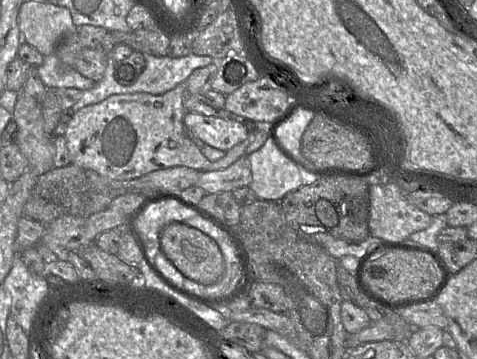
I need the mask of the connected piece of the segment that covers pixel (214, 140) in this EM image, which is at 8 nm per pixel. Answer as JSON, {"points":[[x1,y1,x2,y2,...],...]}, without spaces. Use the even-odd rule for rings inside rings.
{"points":[[186,112,184,124,194,138,223,151,230,150,248,137,247,128,237,120]]}

